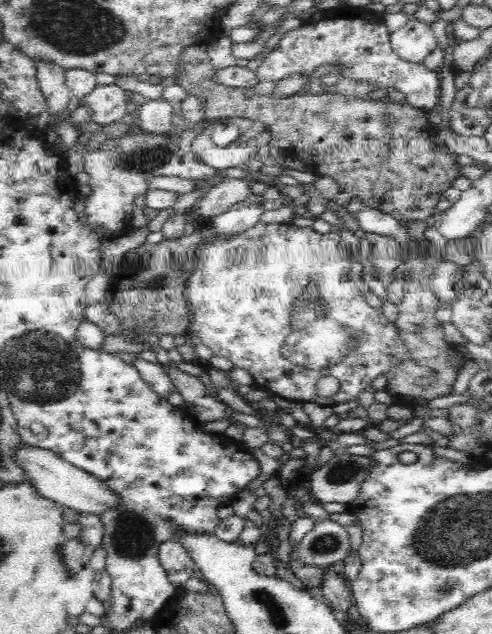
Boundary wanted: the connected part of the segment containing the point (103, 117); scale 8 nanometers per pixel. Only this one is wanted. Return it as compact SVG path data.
M115 83L97 85L83 101L92 112L92 121L101 126L120 121L127 108L125 91Z

